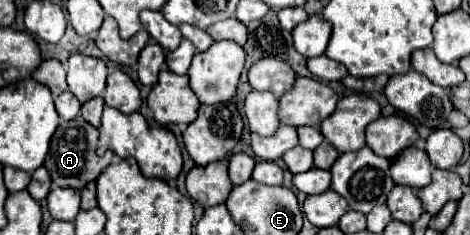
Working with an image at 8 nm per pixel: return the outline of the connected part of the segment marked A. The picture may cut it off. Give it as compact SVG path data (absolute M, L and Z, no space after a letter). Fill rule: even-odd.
M75 117L71 121L61 121L57 131L51 137L49 155L45 159L45 167L51 173L51 179L59 187L71 187L71 189L83 189L89 181L95 181L101 171L113 161L113 153L105 153L103 157L97 157L97 139L99 131L83 121L83 117Z

